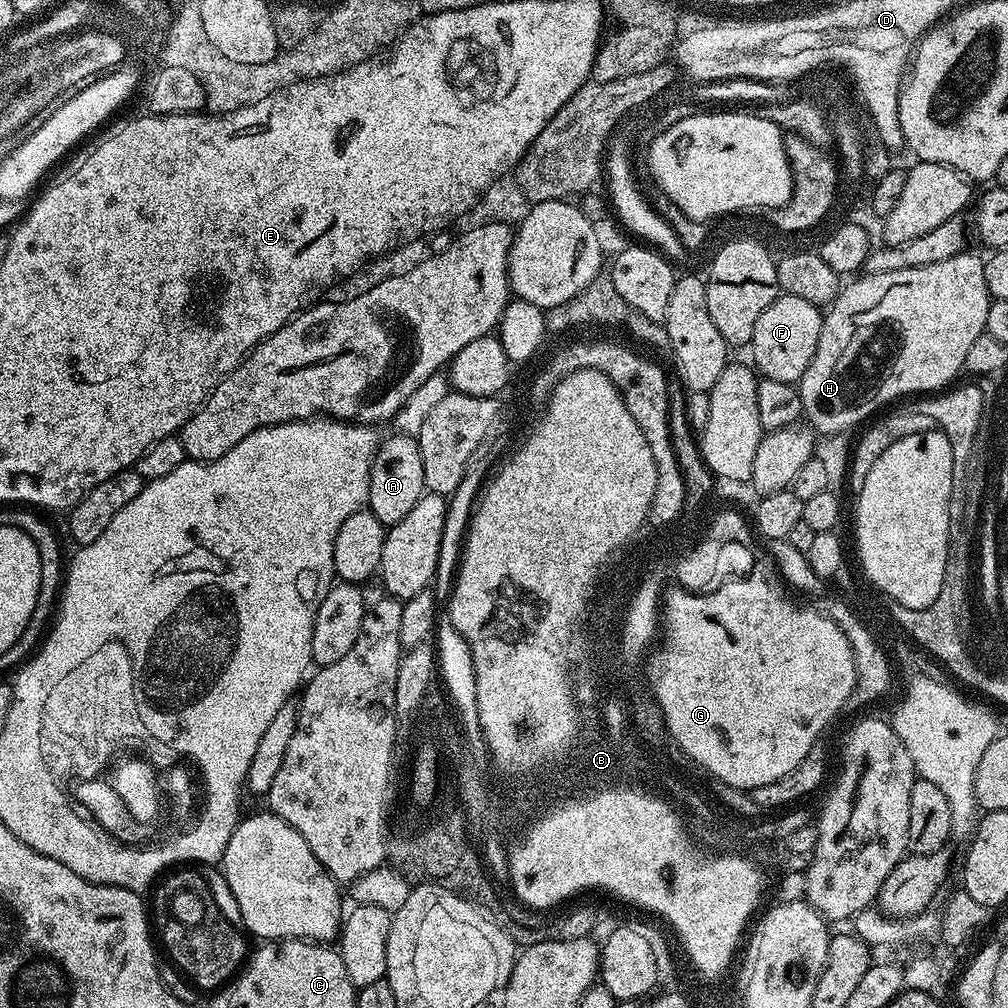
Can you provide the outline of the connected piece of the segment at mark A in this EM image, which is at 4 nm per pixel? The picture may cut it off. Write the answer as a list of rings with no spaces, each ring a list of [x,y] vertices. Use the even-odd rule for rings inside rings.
[[[412,434],[399,435],[388,436],[385,440],[383,437],[379,441],[370,470],[370,490],[366,508],[385,526],[402,522],[402,518],[406,518],[406,514],[414,510],[418,498],[422,498],[426,491],[422,478],[422,450],[419,439]]]

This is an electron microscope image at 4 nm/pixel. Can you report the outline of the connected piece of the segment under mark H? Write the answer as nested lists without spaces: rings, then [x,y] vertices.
[[[965,250],[954,258],[946,258],[946,262],[934,262],[934,266],[890,270],[886,274],[874,274],[873,272],[860,274],[853,279],[857,279],[853,284],[845,283],[841,287],[840,293],[831,304],[827,305],[826,311],[823,313],[822,330],[818,334],[818,350],[814,350],[814,358],[810,362],[810,366],[806,366],[806,374],[802,374],[802,378],[798,381],[804,416],[807,423],[817,433],[825,432],[828,436],[836,436],[839,432],[848,432],[855,424],[861,423],[860,425],[863,425],[869,418],[875,417],[881,411],[879,408],[883,404],[888,404],[891,400],[898,399],[899,396],[908,396],[911,392],[932,394],[937,390],[947,389],[955,381],[952,379],[958,374],[961,375],[971,344],[979,336],[985,335],[986,314],[990,303],[990,297],[986,290],[986,278],[984,277],[984,260],[981,257],[971,256],[970,252]]]

